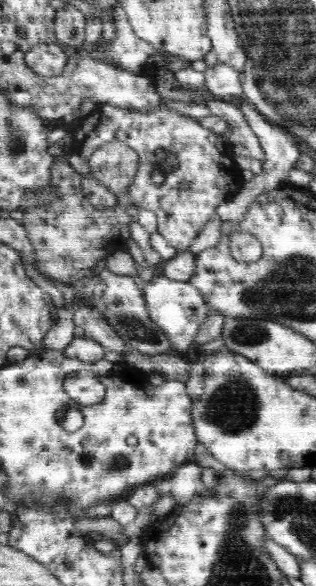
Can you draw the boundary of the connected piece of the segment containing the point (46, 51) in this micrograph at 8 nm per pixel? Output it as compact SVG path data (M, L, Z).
M41 43L25 52L25 63L43 78L56 78L66 67L66 53L60 44Z

